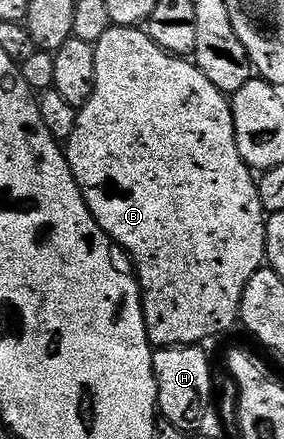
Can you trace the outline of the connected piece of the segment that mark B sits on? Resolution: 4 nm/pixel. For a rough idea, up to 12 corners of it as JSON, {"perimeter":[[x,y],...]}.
{"perimeter":[[145,30],[65,140],[158,349],[239,322],[268,215],[231,100]]}

